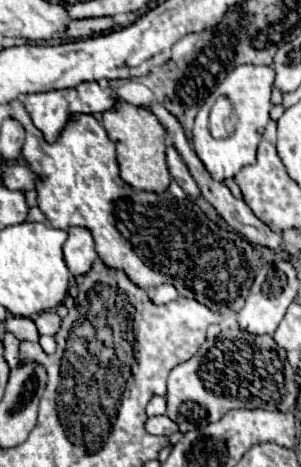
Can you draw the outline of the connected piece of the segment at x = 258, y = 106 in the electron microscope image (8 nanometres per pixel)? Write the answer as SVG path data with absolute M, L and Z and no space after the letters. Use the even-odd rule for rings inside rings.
M251 64L237 66L235 70L231 70L231 74L227 74L227 78L217 86L217 90L211 94L211 98L199 110L199 114L195 118L195 126L193 126L193 148L195 148L197 156L201 158L201 162L205 164L205 168L209 170L209 174L213 176L213 180L233 178L243 166L249 166L251 162L255 162L259 138L263 136L267 122L271 120L269 112L273 108L273 102L271 102L273 80L275 80L275 70L269 66L251 66ZM219 94L227 94L237 112L235 132L227 140L215 140L207 128L211 104Z

